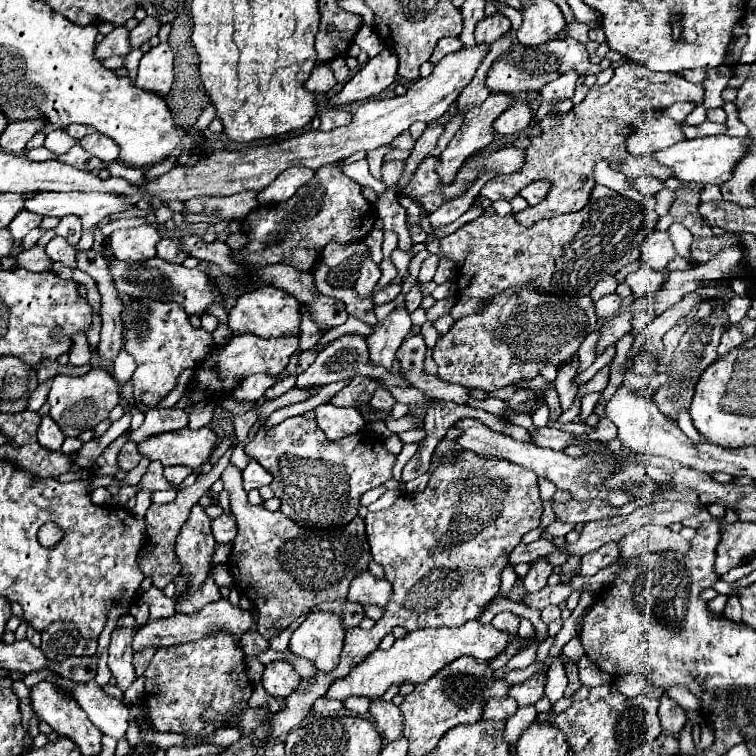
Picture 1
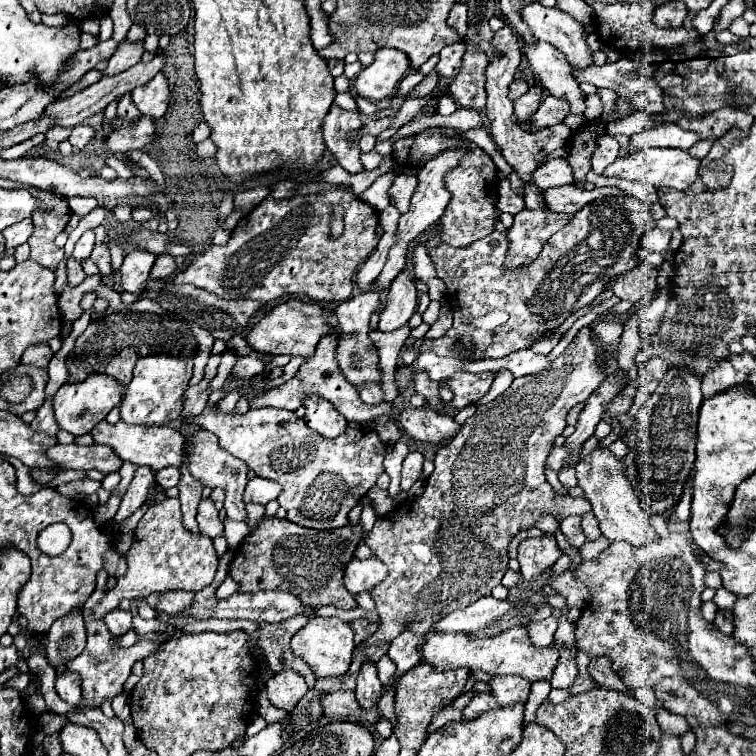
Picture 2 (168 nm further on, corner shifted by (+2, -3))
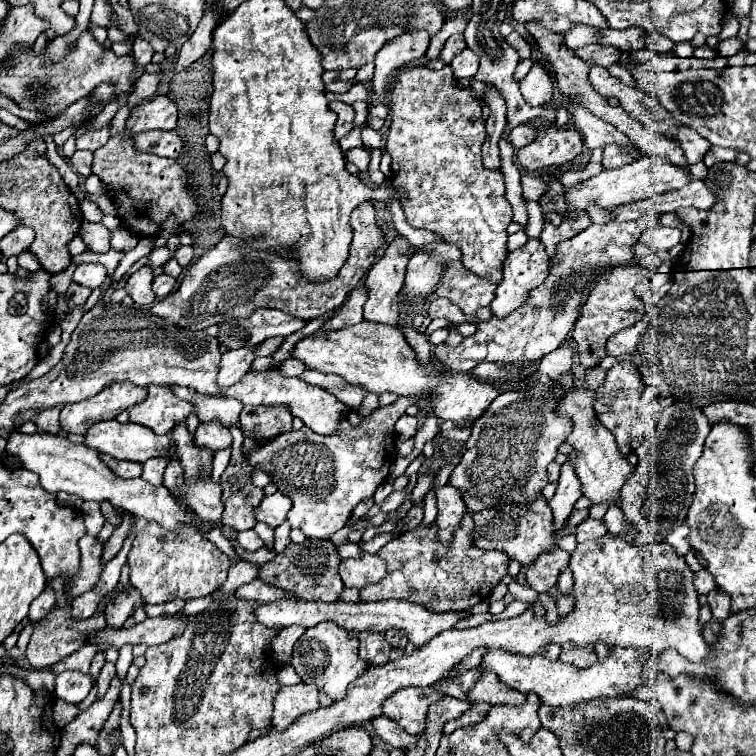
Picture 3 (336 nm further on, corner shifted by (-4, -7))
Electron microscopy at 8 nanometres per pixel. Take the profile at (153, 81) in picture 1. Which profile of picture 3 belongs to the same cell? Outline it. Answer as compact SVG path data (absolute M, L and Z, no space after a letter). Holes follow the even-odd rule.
M154 96L152 100L142 100L132 108L126 128L130 128L134 134L144 130L174 130L176 120L176 104L168 96Z

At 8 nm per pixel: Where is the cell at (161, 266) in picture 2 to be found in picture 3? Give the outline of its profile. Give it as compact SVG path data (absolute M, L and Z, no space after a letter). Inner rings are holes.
M164 272L158 274L158 276L154 278L154 282L152 282L152 290L156 292L158 298L168 296L168 294L174 290L174 286L176 286L176 278L172 278L172 276L164 274Z

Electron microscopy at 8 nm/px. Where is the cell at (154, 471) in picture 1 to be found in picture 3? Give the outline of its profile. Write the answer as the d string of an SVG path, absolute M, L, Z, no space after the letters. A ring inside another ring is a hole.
M152 458L152 460L146 460L144 462L144 472L142 472L142 478L154 486L160 486L162 484L162 474L166 470L166 464L168 460L158 460L158 458Z

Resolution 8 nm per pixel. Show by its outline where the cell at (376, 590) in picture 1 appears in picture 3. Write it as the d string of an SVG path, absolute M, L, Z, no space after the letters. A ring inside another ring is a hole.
M364 552L362 558L344 560L340 564L340 576L348 588L364 588L386 576L386 564L380 556Z

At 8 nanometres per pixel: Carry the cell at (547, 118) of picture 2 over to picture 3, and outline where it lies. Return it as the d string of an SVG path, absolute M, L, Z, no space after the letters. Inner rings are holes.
M524 122L524 124L516 126L514 132L510 132L508 140L512 142L514 148L522 148L522 146L530 144L532 140L536 140L536 132L538 132L538 128L534 122Z

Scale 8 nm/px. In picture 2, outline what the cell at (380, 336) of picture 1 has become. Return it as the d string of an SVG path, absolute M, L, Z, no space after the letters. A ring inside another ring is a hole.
M400 272L392 280L388 302L380 312L378 330L392 332L410 320L410 316L416 312L416 306L418 306L418 290L414 282L416 278L410 272Z

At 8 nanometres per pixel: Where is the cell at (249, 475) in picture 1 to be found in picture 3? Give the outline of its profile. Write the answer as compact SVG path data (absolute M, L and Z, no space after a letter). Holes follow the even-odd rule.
M276 490L272 496L262 498L260 506L254 508L254 516L256 516L256 520L266 522L268 526L276 528L278 524L282 524L286 520L286 514L288 514L290 506L292 506L290 498L284 492Z

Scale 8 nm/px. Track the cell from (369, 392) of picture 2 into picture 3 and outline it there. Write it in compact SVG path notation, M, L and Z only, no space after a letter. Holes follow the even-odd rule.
M362 320L360 324L344 326L340 330L332 330L332 332L326 332L320 328L312 336L306 336L294 344L292 358L298 358L306 364L306 368L312 368L300 374L304 382L326 388L330 394L334 394L340 402L344 402L352 410L358 410L362 406L368 392L374 392L374 394L394 392L398 396L404 396L404 394L418 396L420 392L426 392L434 396L432 408L436 416L440 416L442 420L452 420L462 426L466 418L474 422L484 412L484 408L488 408L488 404L500 394L500 390L494 384L476 380L470 374L446 376L442 374L442 368L436 364L428 366L426 370L420 368L414 360L416 354L406 344L398 328L368 322L368 320ZM332 374L338 374L338 376L332 376ZM364 388L368 392L364 392Z

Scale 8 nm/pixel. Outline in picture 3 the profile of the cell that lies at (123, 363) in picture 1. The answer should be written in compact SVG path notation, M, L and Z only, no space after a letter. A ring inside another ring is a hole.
M84 199L80 201L80 210L82 212L82 217L86 221L99 223L102 221L103 212L102 210L93 202Z

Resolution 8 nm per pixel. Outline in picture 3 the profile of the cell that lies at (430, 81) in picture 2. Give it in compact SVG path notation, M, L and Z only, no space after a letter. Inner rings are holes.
M420 64L400 70L388 100L392 106L392 124L386 136L386 150L392 156L392 184L402 194L400 202L408 224L438 232L444 240L456 244L462 252L462 262L466 268L498 284L504 256L508 256L506 226L512 222L512 206L504 198L502 172L488 170L482 164L480 148L486 140L484 122L480 118L482 104L470 94L470 90L454 84L450 66L430 70Z

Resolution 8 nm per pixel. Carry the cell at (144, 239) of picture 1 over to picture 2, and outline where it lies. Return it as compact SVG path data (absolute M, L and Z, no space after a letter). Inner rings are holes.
M138 248L128 252L124 258L124 264L120 268L122 290L140 296L146 290L146 280L148 280L148 274L152 270L154 260L156 260L154 254L138 250Z

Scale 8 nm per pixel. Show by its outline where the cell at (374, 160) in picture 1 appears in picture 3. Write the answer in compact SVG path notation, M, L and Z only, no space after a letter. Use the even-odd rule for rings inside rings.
M364 128L364 130L362 130L362 142L364 142L368 148L380 150L380 140L382 140L380 132L376 132L376 130L372 130L372 128Z

